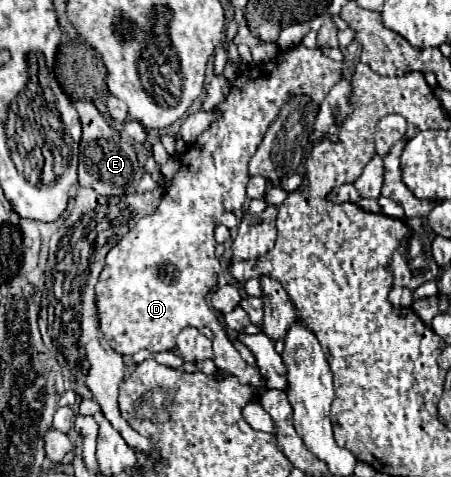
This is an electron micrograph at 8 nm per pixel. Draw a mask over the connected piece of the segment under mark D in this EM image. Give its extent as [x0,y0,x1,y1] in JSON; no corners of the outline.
[96,43,342,395]

